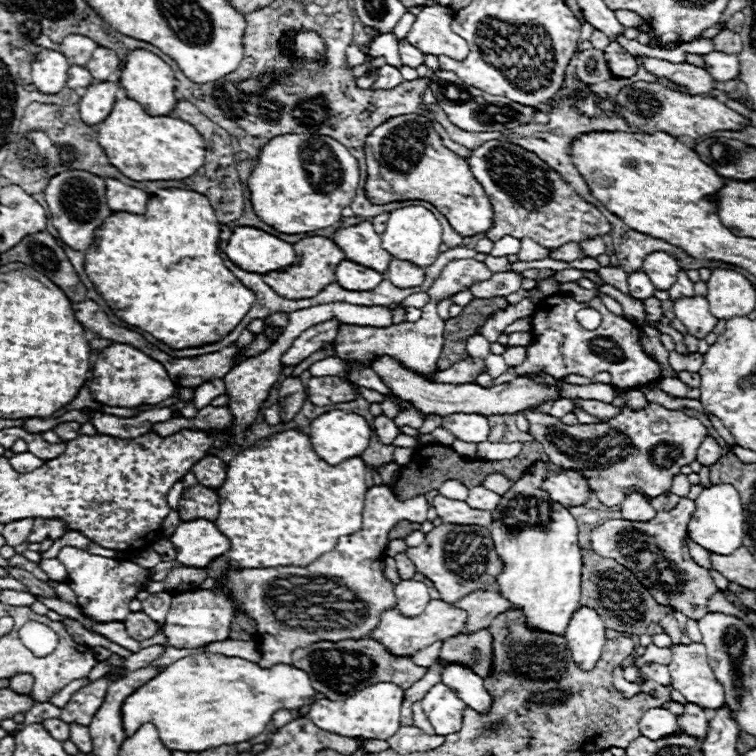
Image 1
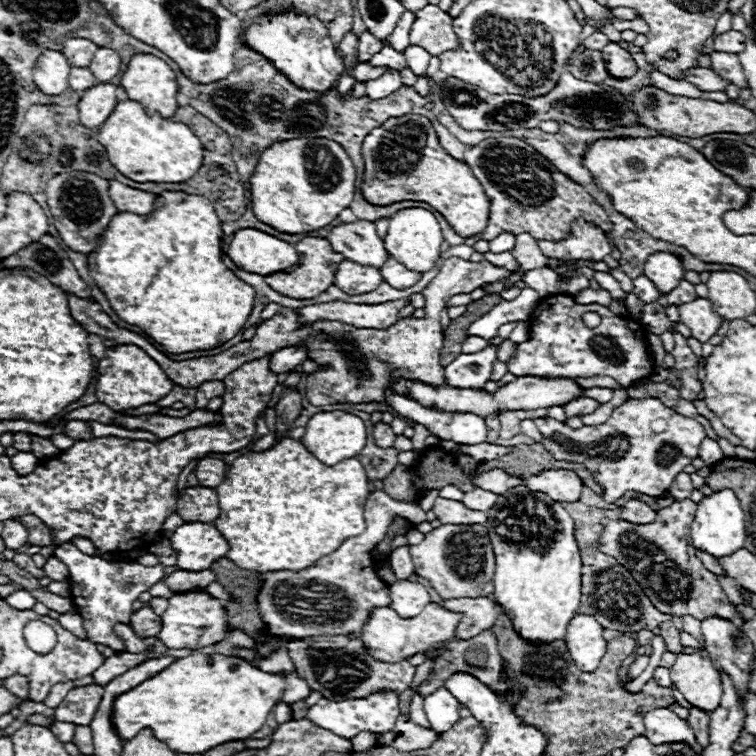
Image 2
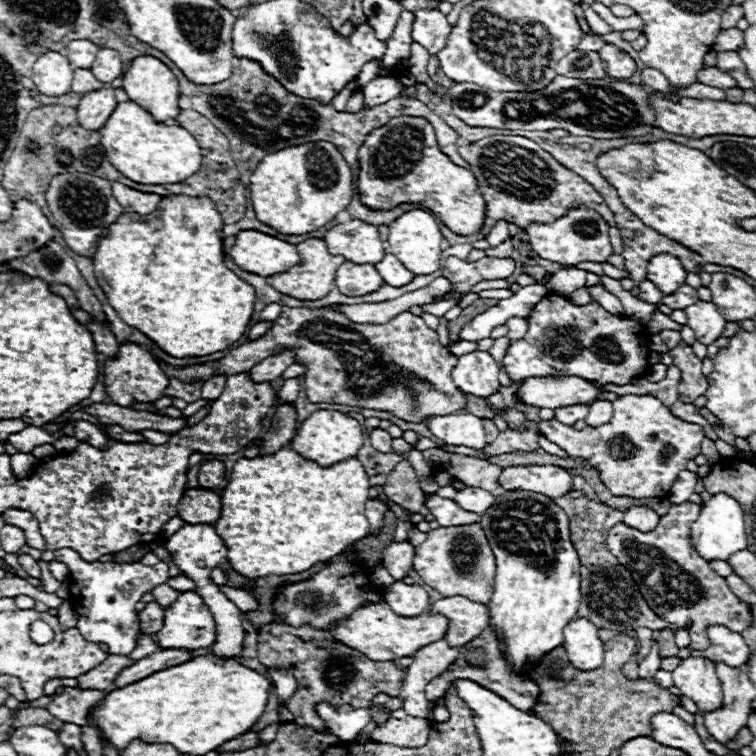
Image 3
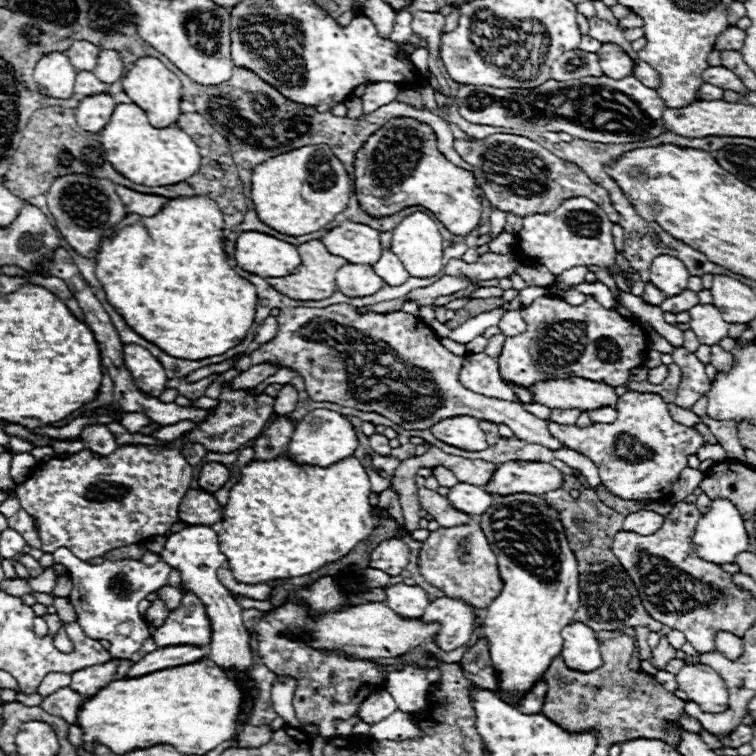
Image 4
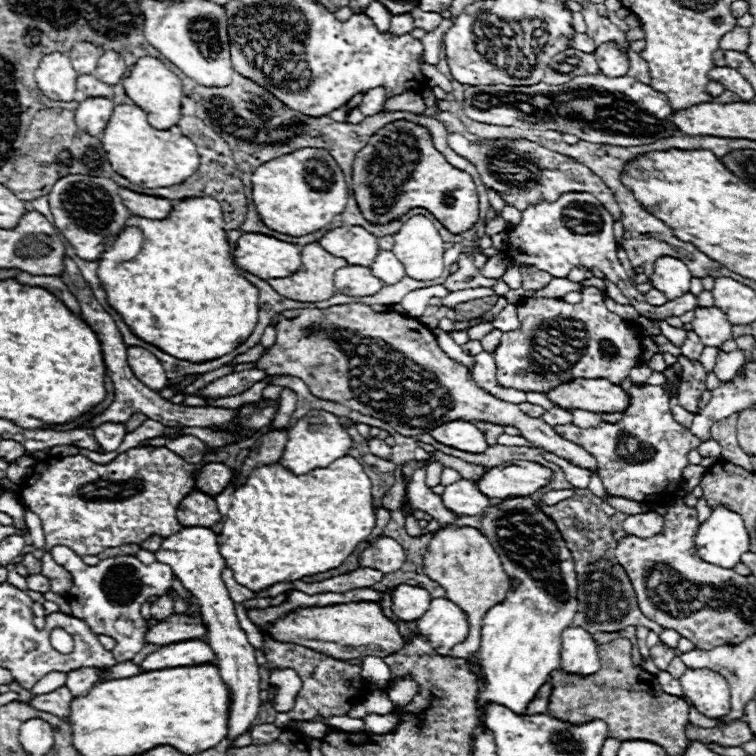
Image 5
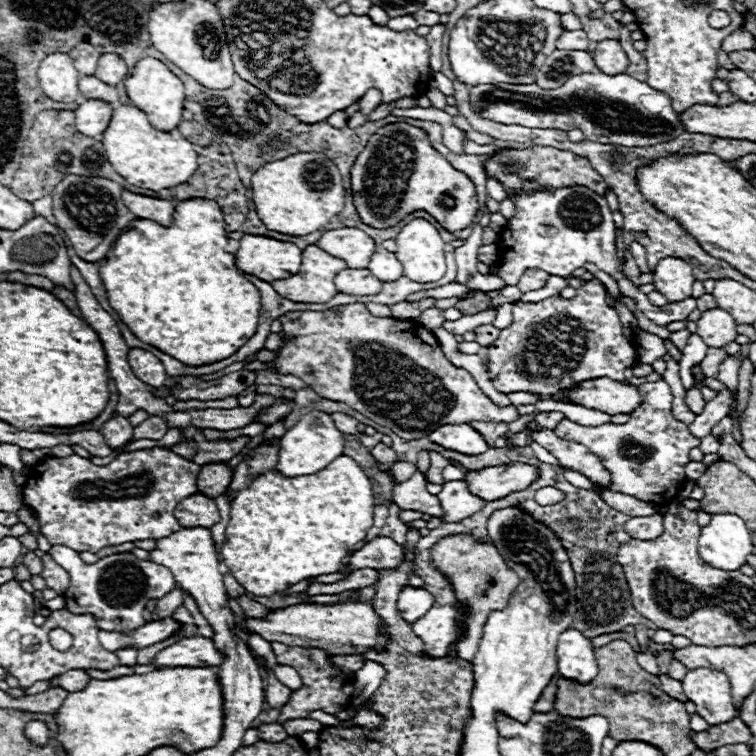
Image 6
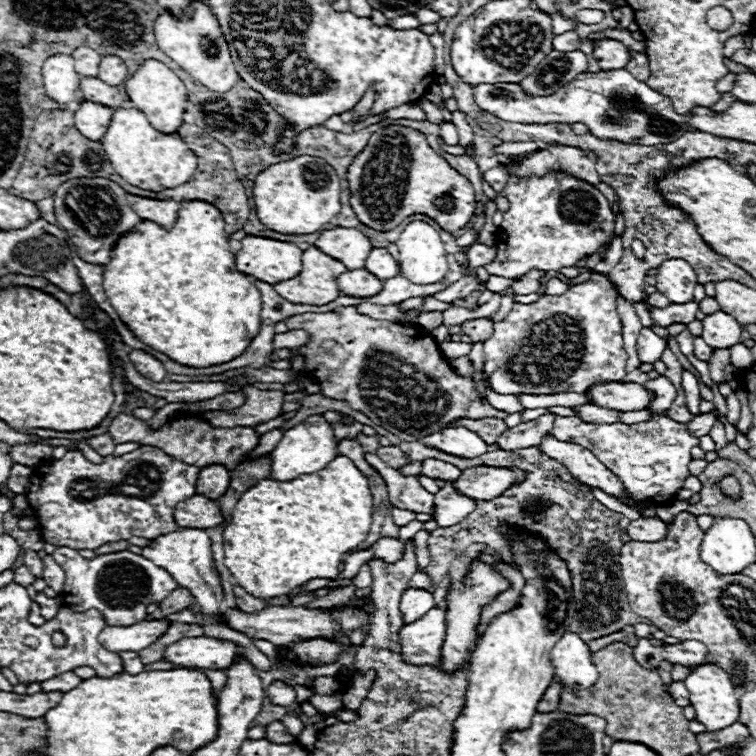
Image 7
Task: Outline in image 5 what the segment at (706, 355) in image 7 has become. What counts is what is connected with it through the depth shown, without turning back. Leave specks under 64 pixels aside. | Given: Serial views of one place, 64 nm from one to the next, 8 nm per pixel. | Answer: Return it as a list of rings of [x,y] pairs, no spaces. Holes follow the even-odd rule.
[[[688,332],[688,338],[682,346],[682,354],[688,358],[688,360],[698,360],[700,354],[704,350],[704,344],[700,342],[700,338],[694,334],[694,332]]]

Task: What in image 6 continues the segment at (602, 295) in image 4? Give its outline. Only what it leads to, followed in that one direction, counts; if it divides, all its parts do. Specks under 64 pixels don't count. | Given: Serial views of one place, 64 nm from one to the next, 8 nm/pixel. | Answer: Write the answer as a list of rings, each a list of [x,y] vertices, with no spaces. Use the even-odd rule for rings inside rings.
[[[551,275],[543,288],[522,294],[520,300],[523,302],[536,303],[550,296],[559,295],[560,290],[566,286],[568,286],[568,284],[564,278]]]

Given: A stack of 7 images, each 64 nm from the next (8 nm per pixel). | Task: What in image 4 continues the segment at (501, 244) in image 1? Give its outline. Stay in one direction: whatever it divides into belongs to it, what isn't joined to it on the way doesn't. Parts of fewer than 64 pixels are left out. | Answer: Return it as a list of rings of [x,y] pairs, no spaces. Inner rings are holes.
[[[492,210],[490,214],[490,230],[492,230],[492,238],[498,236],[500,232],[504,232],[504,222],[506,222],[506,214],[502,210]]]

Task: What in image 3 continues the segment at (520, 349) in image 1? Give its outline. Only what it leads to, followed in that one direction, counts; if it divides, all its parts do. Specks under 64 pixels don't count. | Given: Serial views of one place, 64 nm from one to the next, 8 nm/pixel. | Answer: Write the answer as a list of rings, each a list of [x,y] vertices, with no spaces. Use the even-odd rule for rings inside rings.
[[[502,336],[502,338],[496,338],[494,340],[494,344],[490,346],[490,354],[494,354],[494,358],[498,360],[498,362],[502,362],[502,358],[504,358],[504,354],[506,354],[506,348],[508,348],[508,338],[506,336]]]

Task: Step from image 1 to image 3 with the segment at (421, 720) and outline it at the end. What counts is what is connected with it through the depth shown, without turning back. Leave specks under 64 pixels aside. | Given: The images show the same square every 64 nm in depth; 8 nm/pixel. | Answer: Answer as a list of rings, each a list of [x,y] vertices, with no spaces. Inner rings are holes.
[[[440,640],[424,646],[414,654],[414,662],[408,666],[402,690],[398,698],[404,702],[404,712],[414,718],[426,718],[428,698],[424,694],[424,688],[430,680],[438,678],[450,662],[458,658],[458,649],[447,647],[445,640]]]

